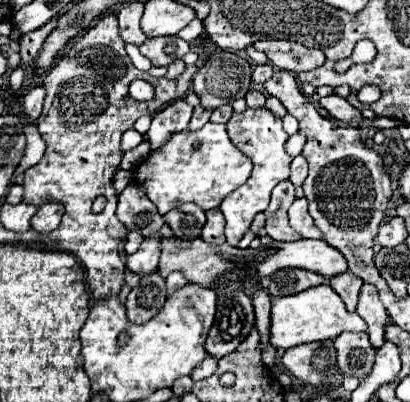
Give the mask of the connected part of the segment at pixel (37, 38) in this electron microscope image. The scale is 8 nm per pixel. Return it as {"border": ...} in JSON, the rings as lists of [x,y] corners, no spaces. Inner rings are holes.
{"border":[[[54,17],[52,21],[48,21],[44,27],[30,31],[28,35],[20,37],[20,55],[22,55],[22,63],[30,63],[34,57],[38,57],[42,43],[46,41],[46,37],[56,29],[58,17]]]}

